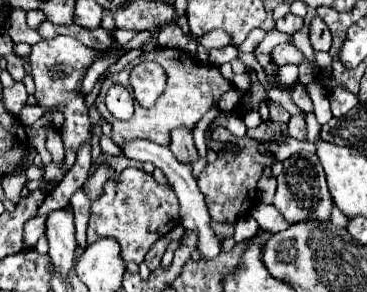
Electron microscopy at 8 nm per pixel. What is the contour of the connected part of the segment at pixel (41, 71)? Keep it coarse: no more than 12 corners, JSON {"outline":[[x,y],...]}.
{"outline":[[73,37],[27,57],[41,107],[65,115],[65,149],[91,139],[81,81],[99,59]]}

